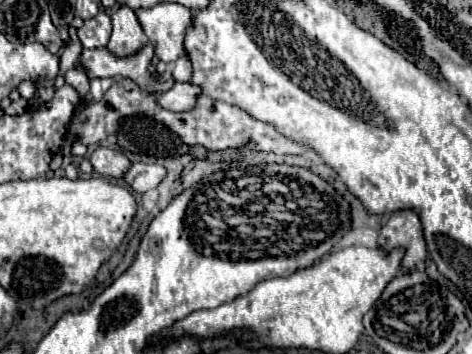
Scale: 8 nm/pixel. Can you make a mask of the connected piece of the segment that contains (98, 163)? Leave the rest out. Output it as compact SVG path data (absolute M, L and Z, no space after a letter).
M96 147L92 155L88 157L94 171L102 177L122 179L122 175L130 167L130 159L121 149L108 149L108 147Z

